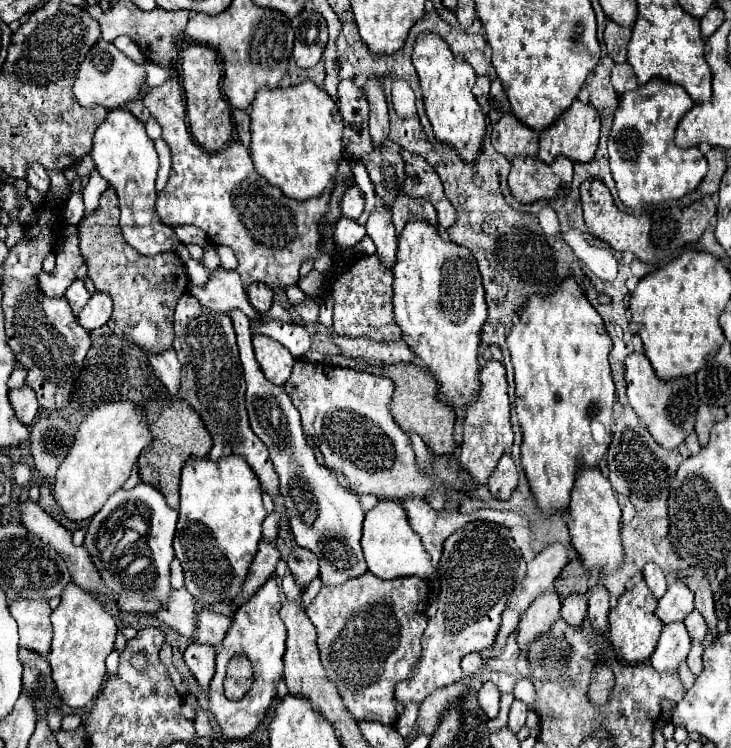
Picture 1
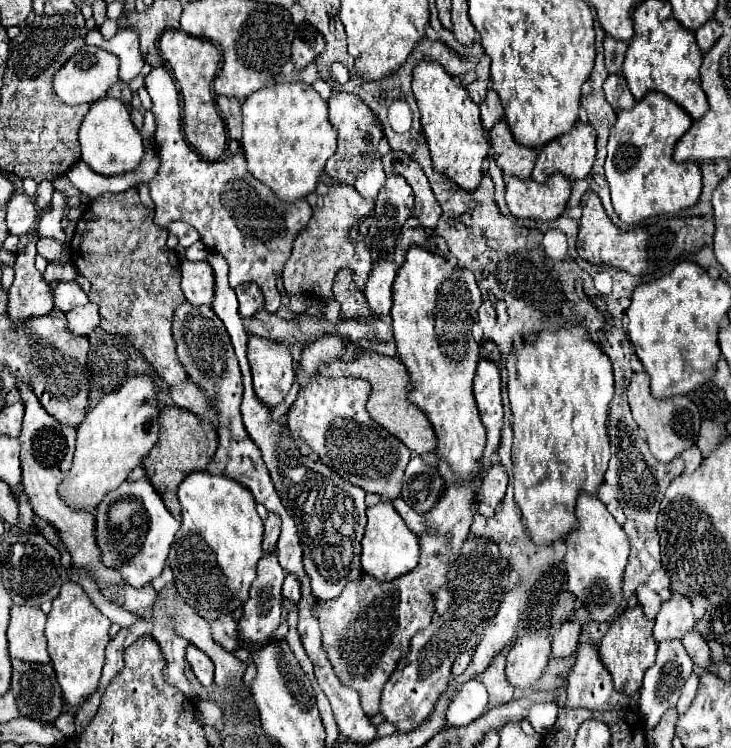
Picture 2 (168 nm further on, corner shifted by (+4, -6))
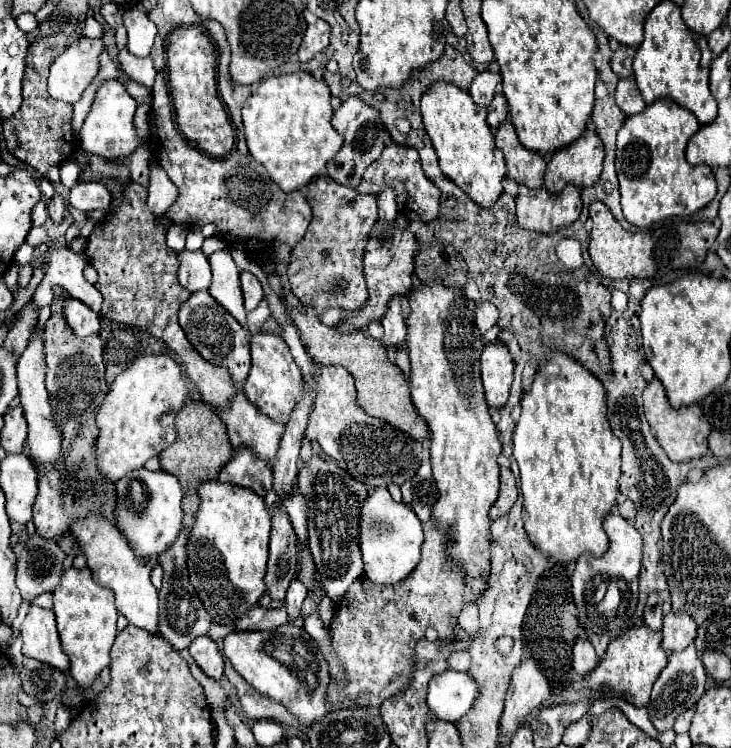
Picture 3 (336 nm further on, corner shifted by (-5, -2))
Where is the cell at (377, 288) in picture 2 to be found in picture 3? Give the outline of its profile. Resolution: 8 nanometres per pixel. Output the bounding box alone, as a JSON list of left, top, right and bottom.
[381,298,407,350]

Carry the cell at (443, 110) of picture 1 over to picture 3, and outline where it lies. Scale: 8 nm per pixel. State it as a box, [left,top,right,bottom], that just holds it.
[421,82,505,206]

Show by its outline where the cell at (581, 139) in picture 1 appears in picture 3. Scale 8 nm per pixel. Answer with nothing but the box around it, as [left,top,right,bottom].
[545,132,603,194]

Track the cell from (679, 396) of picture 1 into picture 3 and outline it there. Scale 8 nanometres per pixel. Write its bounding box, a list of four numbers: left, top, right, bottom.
[643,378,709,462]

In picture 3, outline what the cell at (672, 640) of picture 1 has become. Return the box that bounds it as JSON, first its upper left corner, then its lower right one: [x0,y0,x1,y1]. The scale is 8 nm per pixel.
[647,644,707,732]

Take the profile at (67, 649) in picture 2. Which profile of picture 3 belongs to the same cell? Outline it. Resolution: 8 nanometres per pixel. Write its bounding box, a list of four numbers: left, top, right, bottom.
[53,568,117,688]

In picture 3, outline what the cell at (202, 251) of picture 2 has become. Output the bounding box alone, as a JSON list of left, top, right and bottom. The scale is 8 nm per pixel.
[185,228,205,250]

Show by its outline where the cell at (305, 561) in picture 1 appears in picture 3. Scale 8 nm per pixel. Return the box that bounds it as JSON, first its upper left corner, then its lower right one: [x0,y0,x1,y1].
[285,578,307,620]

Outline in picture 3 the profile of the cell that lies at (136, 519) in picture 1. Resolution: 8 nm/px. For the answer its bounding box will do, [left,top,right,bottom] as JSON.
[115,468,183,560]

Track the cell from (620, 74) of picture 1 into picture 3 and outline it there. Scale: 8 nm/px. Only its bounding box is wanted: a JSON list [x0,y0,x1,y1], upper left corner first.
[615,78,647,116]

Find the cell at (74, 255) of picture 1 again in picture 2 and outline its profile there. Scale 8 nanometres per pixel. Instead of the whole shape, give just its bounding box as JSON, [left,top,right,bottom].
[8,239,54,324]

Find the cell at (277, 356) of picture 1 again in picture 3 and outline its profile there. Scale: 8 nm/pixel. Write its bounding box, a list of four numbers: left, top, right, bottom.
[243,332,303,422]

